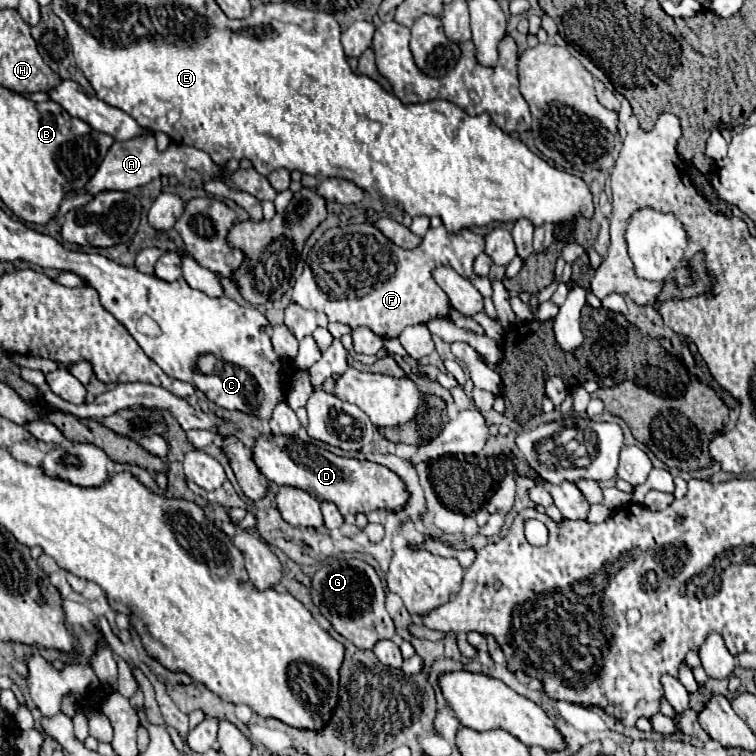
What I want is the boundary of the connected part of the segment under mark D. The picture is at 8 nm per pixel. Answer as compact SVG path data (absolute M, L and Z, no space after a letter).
M258 436L252 446L252 458L258 470L278 486L294 486L302 488L308 494L312 494L318 502L328 500L334 502L342 516L348 514L368 514L376 508L384 510L400 510L408 494L404 490L402 480L390 472L388 468L368 462L368 460L356 460L356 458L340 458L326 448L320 448L316 444L304 442L296 436Z

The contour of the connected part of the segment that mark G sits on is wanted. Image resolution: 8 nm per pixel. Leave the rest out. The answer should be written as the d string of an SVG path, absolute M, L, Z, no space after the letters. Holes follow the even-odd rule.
M332 558L312 578L312 602L332 628L356 648L372 650L378 640L394 638L394 622L384 608L384 584L376 570L358 558ZM354 600L354 612L352 612Z

